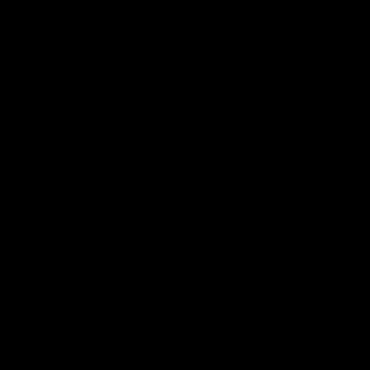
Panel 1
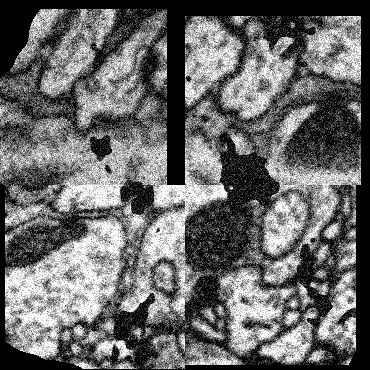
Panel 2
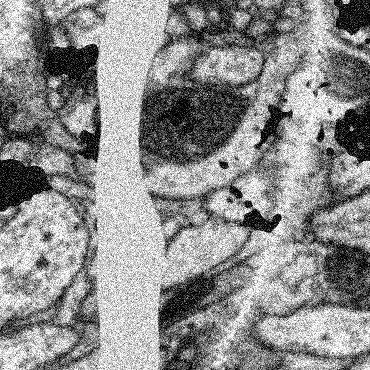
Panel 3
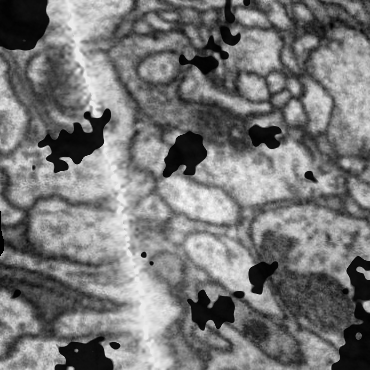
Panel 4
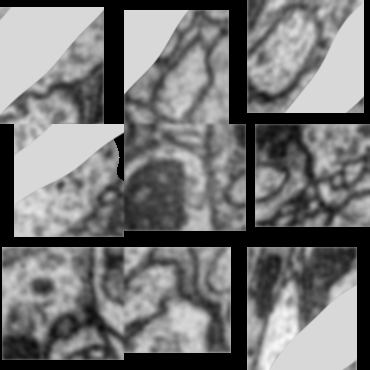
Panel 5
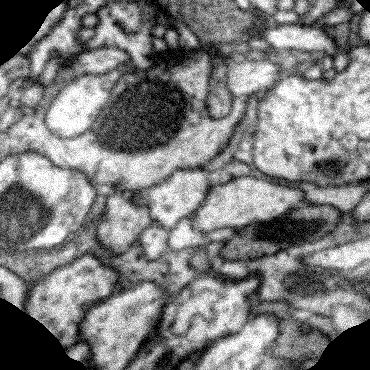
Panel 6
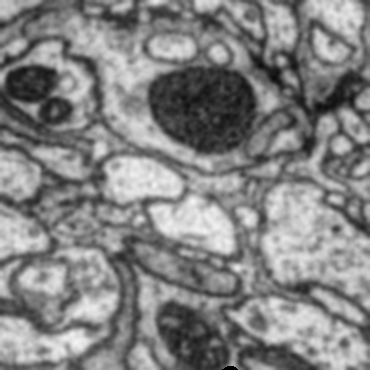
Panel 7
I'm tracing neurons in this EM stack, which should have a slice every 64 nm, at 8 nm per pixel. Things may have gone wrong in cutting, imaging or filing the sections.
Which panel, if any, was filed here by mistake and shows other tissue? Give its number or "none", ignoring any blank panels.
none

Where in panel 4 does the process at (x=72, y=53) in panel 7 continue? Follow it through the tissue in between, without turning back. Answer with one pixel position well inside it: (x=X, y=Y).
(x=253, y=174)

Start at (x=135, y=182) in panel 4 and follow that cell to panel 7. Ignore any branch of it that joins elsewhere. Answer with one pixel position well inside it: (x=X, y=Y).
(x=107, y=214)

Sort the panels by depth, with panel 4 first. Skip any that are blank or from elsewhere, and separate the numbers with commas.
4, 5, 2, 6, 3, 7

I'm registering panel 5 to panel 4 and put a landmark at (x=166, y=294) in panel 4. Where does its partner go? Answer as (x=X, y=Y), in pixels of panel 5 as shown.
(x=215, y=330)

